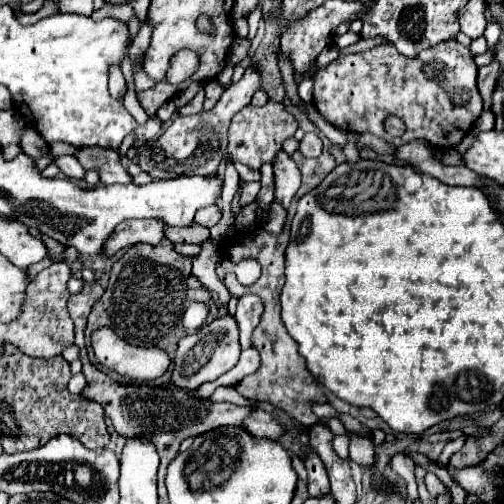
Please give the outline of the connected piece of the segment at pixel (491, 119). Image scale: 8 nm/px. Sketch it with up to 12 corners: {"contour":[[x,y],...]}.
{"contour":[[491,110],[483,111],[475,122],[475,134],[490,131],[495,126],[495,115]]}

